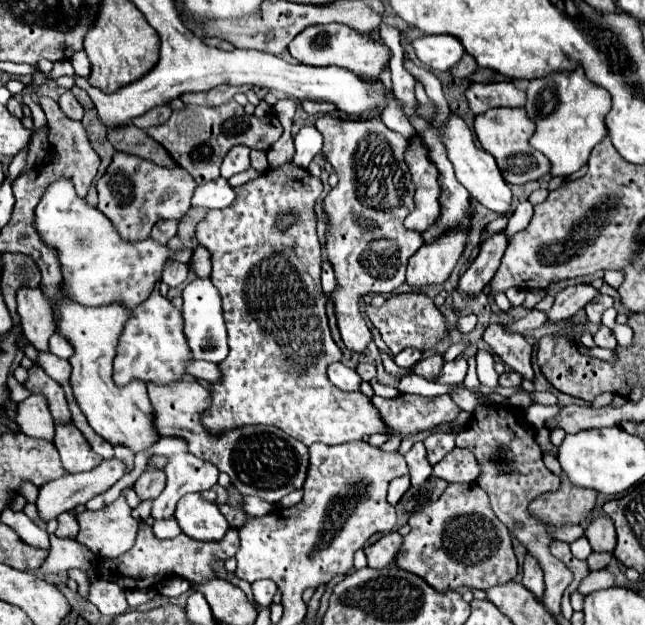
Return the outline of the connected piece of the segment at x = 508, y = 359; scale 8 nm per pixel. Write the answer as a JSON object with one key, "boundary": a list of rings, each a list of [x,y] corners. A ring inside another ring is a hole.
{"boundary":[[[492,323],[484,331],[484,341],[492,347],[492,351],[508,367],[512,367],[514,371],[518,371],[520,375],[524,375],[526,379],[532,381],[532,377],[534,377],[532,365],[530,365],[532,347],[520,333],[508,331],[508,327],[502,323]]]}

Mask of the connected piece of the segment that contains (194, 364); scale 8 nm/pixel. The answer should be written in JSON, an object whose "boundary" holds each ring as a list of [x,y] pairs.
{"boundary":[[[191,360],[186,365],[186,373],[194,375],[196,379],[202,381],[218,381],[220,379],[220,371],[216,363],[210,363],[205,360]]]}

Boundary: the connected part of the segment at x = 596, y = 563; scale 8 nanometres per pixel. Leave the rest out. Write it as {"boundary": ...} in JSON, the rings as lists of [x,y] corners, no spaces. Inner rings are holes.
{"boundary":[[[592,553],[586,561],[588,561],[588,569],[590,571],[598,571],[604,569],[612,559],[612,553]]]}

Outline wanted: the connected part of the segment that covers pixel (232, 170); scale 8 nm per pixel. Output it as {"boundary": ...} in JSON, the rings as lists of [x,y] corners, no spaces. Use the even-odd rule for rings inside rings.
{"boundary":[[[244,145],[232,147],[232,149],[226,153],[224,163],[222,163],[222,167],[220,167],[222,177],[230,179],[232,175],[242,173],[242,171],[246,171],[246,169],[250,169],[250,147],[244,147]]]}

